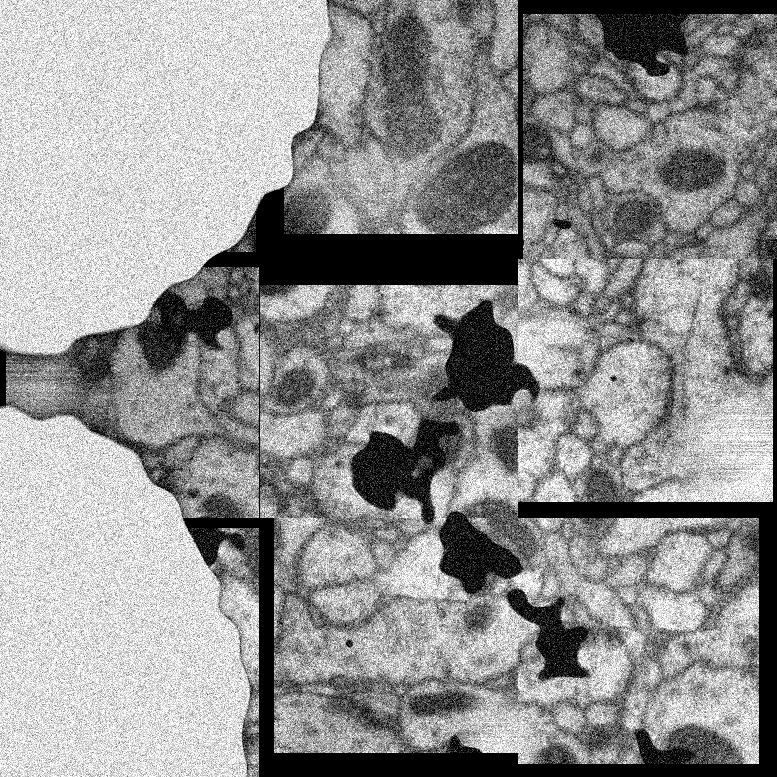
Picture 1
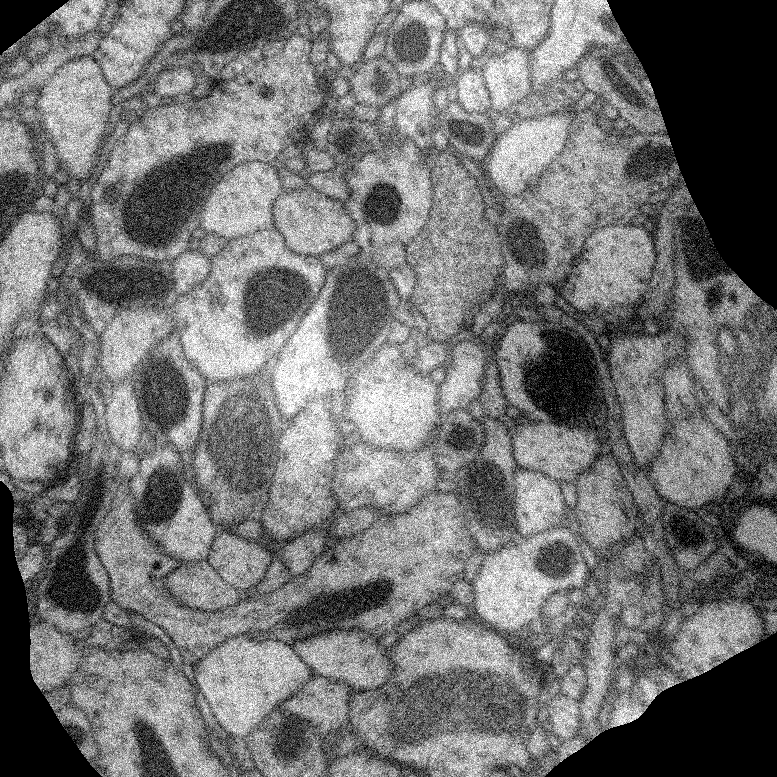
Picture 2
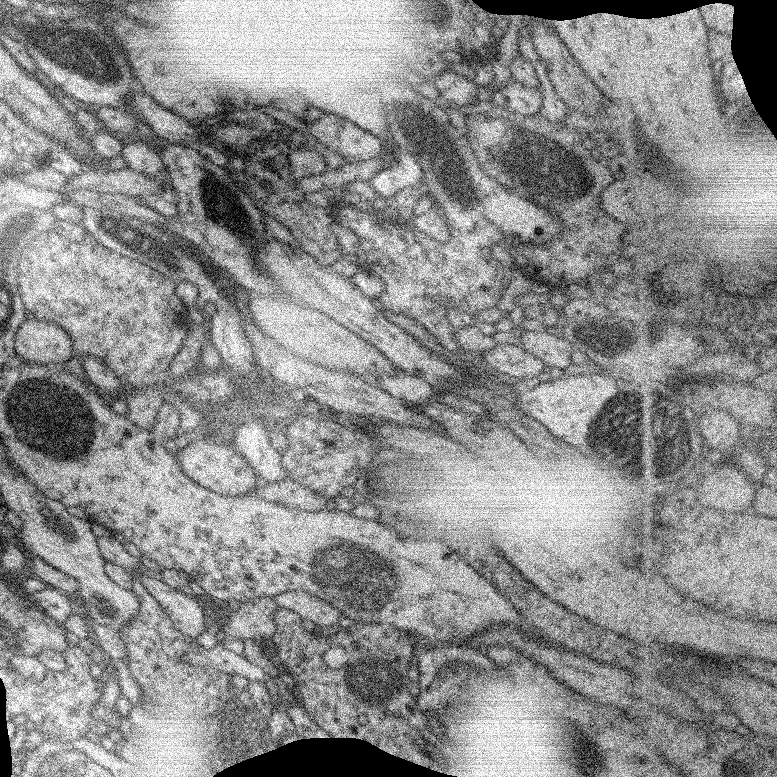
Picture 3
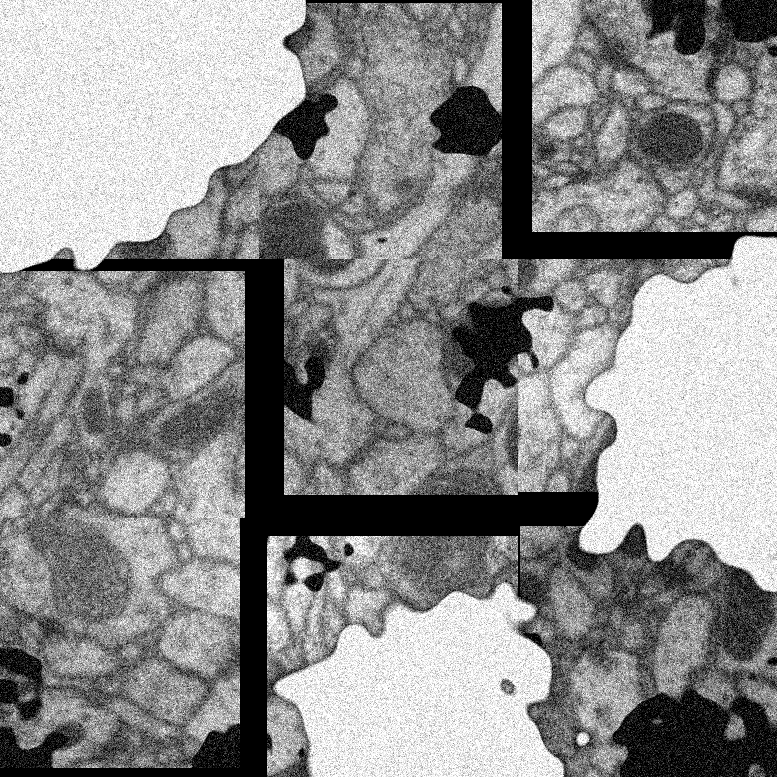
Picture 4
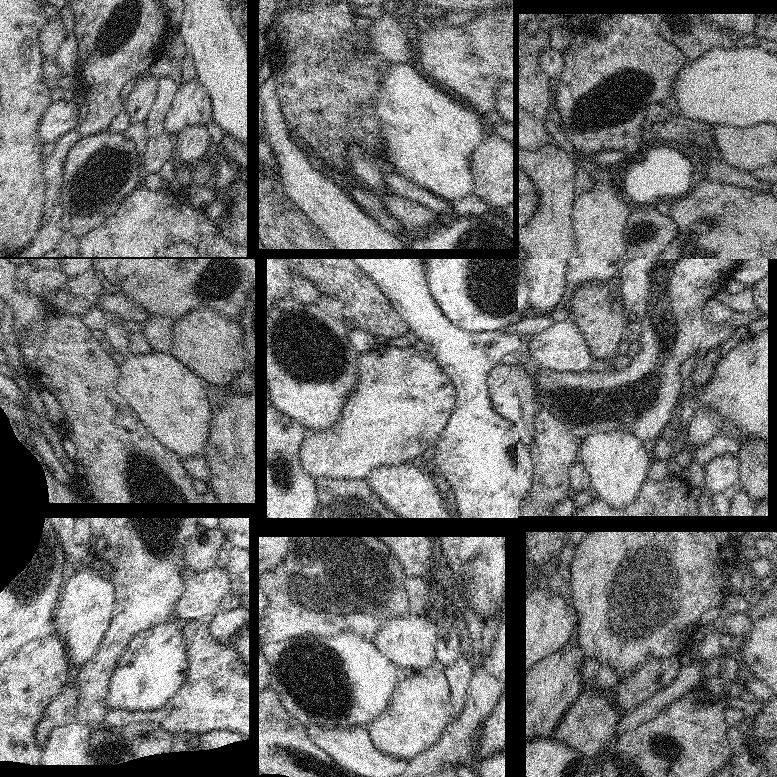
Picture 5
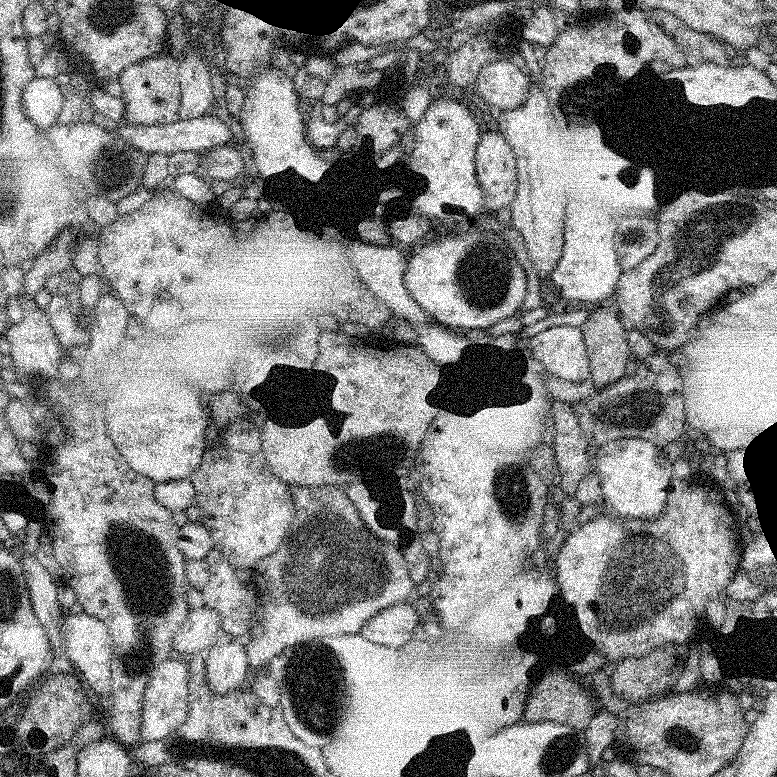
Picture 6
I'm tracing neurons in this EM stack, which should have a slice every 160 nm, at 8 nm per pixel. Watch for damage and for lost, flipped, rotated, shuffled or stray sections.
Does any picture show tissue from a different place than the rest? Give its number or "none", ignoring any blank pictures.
3

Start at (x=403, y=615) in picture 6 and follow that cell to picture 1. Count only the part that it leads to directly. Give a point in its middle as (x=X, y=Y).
(x=335, y=557)

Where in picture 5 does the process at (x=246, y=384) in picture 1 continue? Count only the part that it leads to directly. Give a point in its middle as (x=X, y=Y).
(x=548, y=237)

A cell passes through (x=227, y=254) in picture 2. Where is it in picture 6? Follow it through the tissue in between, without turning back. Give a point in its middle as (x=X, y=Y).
(x=249, y=513)

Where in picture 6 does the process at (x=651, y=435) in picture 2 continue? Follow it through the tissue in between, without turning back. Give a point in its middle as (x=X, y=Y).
(x=497, y=169)

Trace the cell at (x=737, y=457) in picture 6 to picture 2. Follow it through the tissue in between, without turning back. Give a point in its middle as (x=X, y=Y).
(x=564, y=712)

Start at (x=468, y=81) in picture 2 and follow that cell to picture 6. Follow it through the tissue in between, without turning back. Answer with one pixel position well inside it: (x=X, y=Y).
(x=224, y=165)

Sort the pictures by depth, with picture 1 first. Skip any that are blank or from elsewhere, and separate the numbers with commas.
1, 2, 4, 5, 6

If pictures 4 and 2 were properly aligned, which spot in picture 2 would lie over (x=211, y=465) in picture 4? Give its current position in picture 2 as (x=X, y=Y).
(x=440, y=542)

